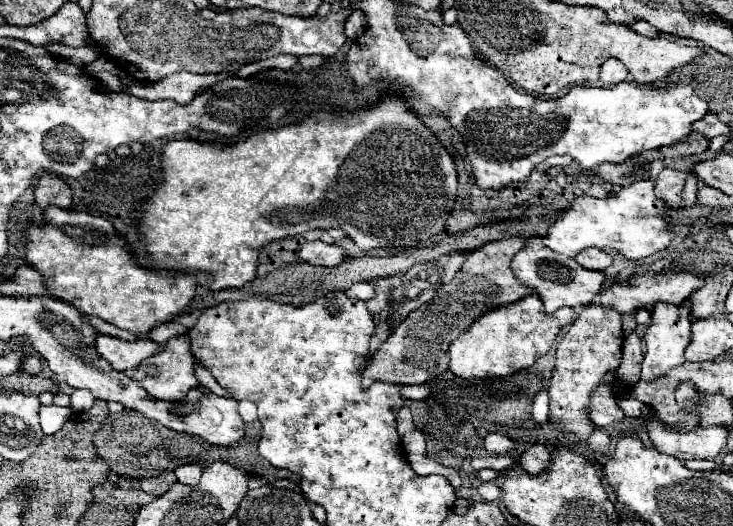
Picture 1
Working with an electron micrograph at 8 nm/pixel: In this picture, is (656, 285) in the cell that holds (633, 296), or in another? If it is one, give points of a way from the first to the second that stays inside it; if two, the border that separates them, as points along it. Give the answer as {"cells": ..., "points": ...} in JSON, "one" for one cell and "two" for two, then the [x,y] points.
{"cells":"one","points":[[655,287]]}

